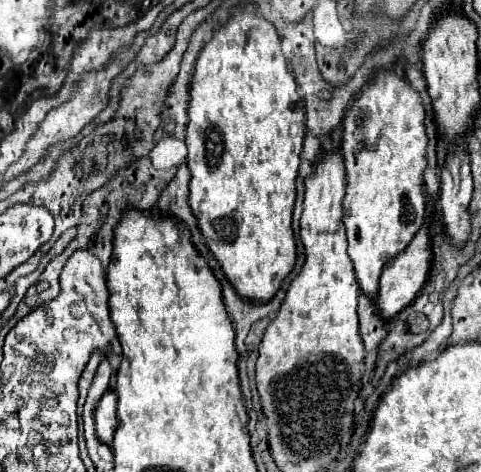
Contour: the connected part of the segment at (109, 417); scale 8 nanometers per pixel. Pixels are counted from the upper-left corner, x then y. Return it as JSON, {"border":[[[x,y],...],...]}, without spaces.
{"border":[[[106,391],[104,397],[98,403],[96,409],[96,435],[104,445],[112,443],[112,437],[116,433],[118,427],[118,419],[116,419],[116,395],[112,391]]]}

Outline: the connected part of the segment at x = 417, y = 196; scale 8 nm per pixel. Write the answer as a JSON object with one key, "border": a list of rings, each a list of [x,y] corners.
{"border":[[[384,69],[382,73],[378,73],[378,77],[374,77],[374,81],[370,81],[370,85],[362,89],[362,93],[358,93],[344,117],[342,153],[346,159],[348,173],[348,193],[344,197],[344,225],[348,235],[348,255],[354,263],[358,285],[370,299],[378,291],[382,267],[408,247],[408,243],[414,239],[414,235],[426,221],[426,197],[422,175],[428,167],[428,135],[424,119],[426,111],[422,95],[410,85],[406,77],[400,77],[394,69]]]}

